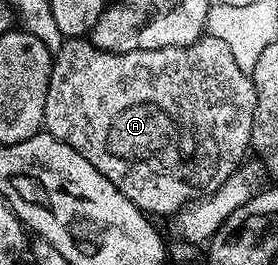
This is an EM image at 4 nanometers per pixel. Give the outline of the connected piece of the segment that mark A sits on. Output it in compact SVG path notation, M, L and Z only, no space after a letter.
M204 36L193 44L185 44L184 46L114 54L108 50L97 48L86 37L81 37L66 39L62 48L54 51L49 88L45 96L43 124L46 133L53 135L54 138L65 144L69 144L69 148L81 152L81 156L85 156L85 160L89 160L89 164L93 164L93 168L97 168L99 174L106 176L130 202L137 204L139 210L151 216L156 216L155 214L168 214L169 216L182 210L187 203L195 202L197 199L211 194L217 188L221 188L221 184L225 184L225 180L229 180L231 173L248 157L251 133L253 132L254 111L255 86L251 82L251 75L241 72L241 68L237 68L237 60L233 60L228 46L221 40Z

